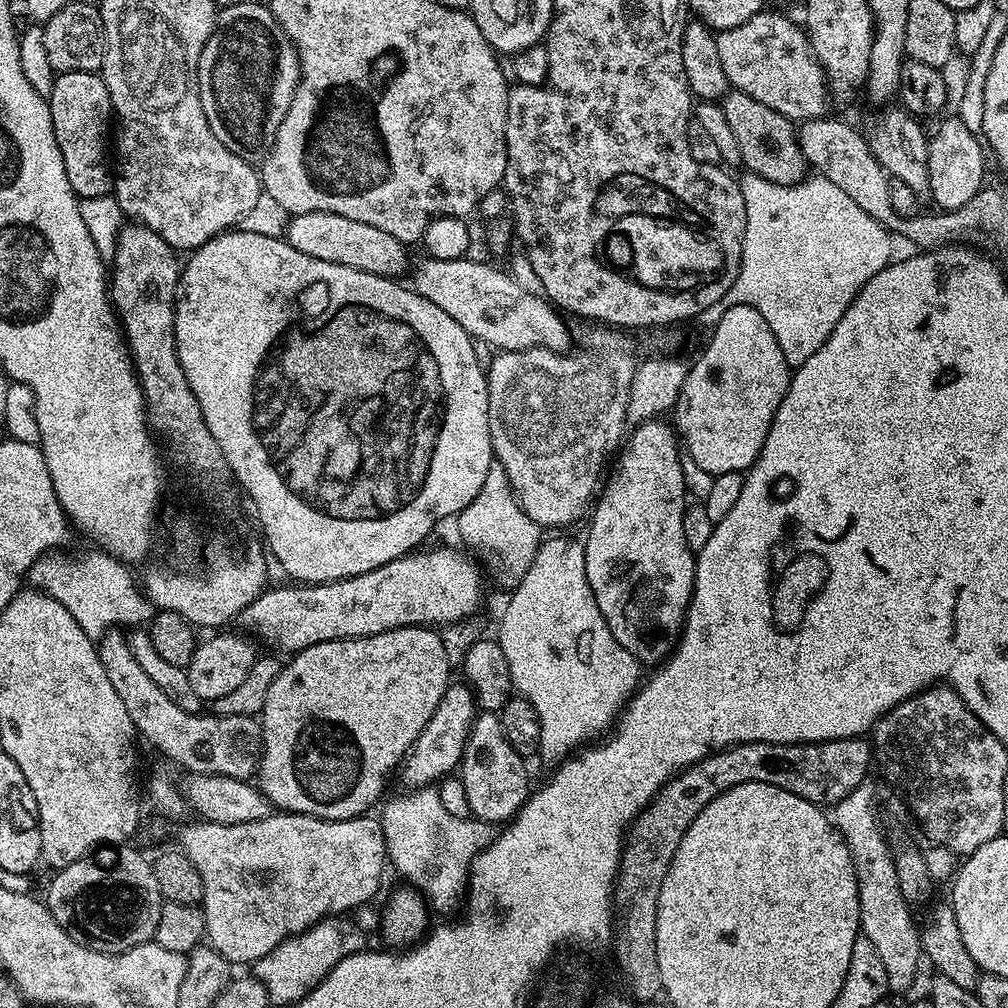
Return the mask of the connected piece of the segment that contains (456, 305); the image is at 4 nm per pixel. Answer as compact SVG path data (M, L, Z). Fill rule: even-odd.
M461 258L458 260L424 260L415 261L411 269L410 287L412 291L434 302L438 310L446 310L462 330L466 330L473 341L481 345L489 344L492 350L501 352L517 352L527 348L549 348L555 352L566 352L573 347L572 336L568 333L568 324L563 320L565 317L543 295L531 292L528 288L523 288L512 276L507 276L504 272L499 272L496 268L491 268L488 264L479 264L473 258Z

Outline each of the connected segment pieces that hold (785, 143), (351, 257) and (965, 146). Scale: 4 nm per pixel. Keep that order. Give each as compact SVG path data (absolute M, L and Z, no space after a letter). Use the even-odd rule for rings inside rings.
M732 90L724 97L723 101L726 122L734 133L734 139L738 141L740 151L740 164L748 167L747 171L754 176L766 178L766 182L775 184L796 184L805 179L809 171L808 163L796 141L797 129L793 121L770 110L770 106L762 106L750 94Z
M311 212L292 216L287 223L286 239L290 246L294 246L294 250L302 250L302 254L310 254L310 258L322 258L322 262L350 266L375 276L400 278L410 268L409 249L398 238L394 238L394 234L386 234L386 230L370 226L370 222L354 222L354 218L342 218L342 214Z
M959 118L941 119L936 133L928 139L929 193L937 209L953 212L970 202L985 187L984 152L981 137L964 125ZM981 144L981 145L980 145Z

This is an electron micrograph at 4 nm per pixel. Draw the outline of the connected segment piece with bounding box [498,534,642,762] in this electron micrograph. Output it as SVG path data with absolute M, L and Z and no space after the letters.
M564 534L553 536L553 540L541 543L539 555L519 577L520 585L513 590L500 616L498 639L506 662L510 662L513 689L532 703L540 719L539 759L559 762L615 725L624 705L642 683L642 665L610 634L610 626L606 626L606 618L602 618L602 610L594 602L594 590L586 582L583 543L579 539L567 540Z

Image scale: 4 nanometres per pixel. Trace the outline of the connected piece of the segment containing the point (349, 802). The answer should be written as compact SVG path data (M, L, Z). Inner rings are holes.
M413 626L410 628L395 628L382 634L363 636L353 640L331 640L318 642L309 648L303 648L291 657L289 664L280 669L278 678L274 678L274 686L270 686L270 694L266 694L264 709L260 711L258 723L260 726L260 762L258 765L258 787L262 794L271 802L273 809L281 813L294 812L298 816L317 816L320 820L353 820L355 816L365 815L368 808L384 792L388 784L388 775L399 769L403 759L412 749L412 743L422 734L426 722L438 710L438 702L442 702L442 694L447 690L448 648L432 626Z

